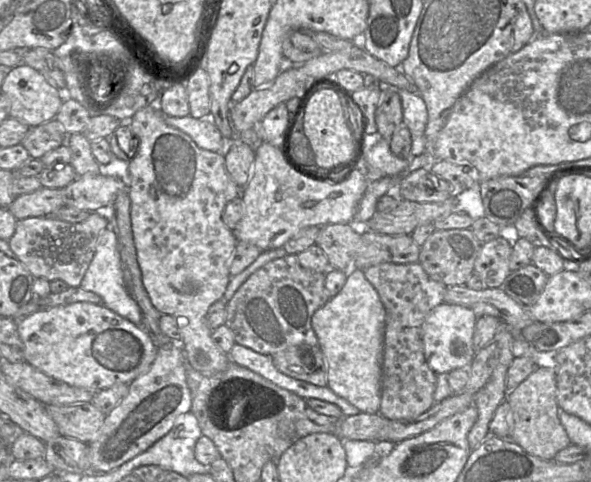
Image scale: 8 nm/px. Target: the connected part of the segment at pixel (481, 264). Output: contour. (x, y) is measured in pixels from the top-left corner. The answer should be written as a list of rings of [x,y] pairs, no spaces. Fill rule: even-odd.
[[[499,236],[482,244],[474,264],[474,274],[484,281],[488,288],[500,288],[511,273],[509,268],[513,246]]]

